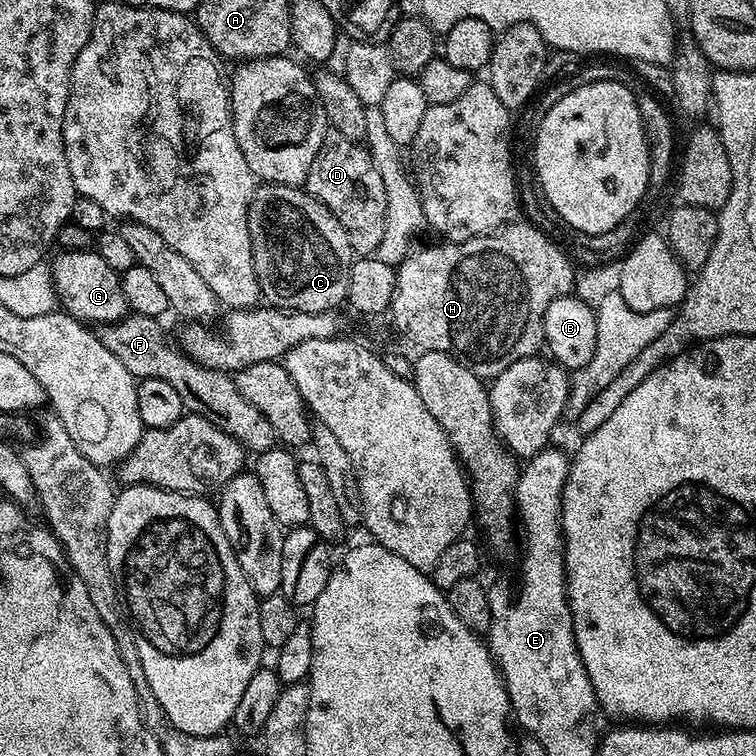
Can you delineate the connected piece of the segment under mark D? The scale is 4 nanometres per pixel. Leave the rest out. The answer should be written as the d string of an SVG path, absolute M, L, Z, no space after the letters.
M331 130L325 132L324 141L310 166L303 187L315 200L322 202L322 206L326 206L330 214L334 214L334 218L338 218L342 230L346 230L346 238L350 238L350 246L357 257L368 258L378 250L378 242L382 242L382 233L386 230L386 186L382 186L382 177L378 175L372 155L363 143Z

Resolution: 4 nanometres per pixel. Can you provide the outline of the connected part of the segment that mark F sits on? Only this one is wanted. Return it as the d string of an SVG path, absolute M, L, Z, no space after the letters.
M129 314L114 324L99 325L95 334L137 381L158 378L158 382L167 382L177 392L178 398L182 398L185 409L191 415L214 422L218 430L230 434L230 438L243 444L249 453L259 454L277 447L278 437L274 426L270 426L266 414L262 414L258 406L246 402L246 398L238 394L235 379L227 372L219 372L194 362L179 347L171 348L160 329L160 323L155 316Z

